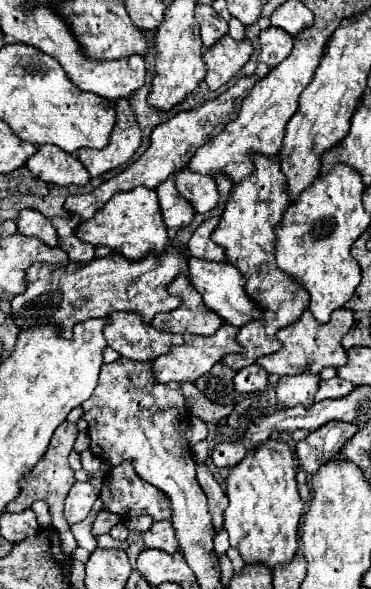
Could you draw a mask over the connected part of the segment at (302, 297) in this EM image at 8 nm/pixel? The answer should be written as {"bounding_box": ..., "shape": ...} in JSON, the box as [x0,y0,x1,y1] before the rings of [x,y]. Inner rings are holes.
{"bounding_box":[211,155,309,371],"shape":[[[255,155],[253,163],[255,171],[235,185],[221,215],[221,221],[211,235],[211,239],[225,249],[227,261],[241,271],[241,275],[245,277],[245,291],[249,299],[261,309],[261,317],[253,319],[251,323],[245,323],[239,329],[237,343],[243,347],[243,351],[221,359],[221,363],[227,363],[227,367],[235,371],[253,365],[255,359],[261,355],[277,351],[281,343],[275,333],[281,327],[287,327],[289,323],[297,321],[309,307],[309,293],[301,289],[295,281],[291,281],[283,271],[279,271],[275,263],[273,227],[275,223],[281,221],[285,209],[291,205],[291,199],[283,189],[285,179],[279,169],[279,159],[267,159],[263,155]]]}

